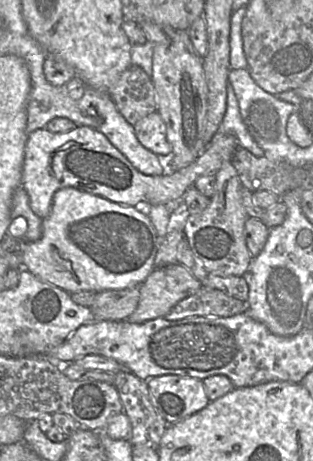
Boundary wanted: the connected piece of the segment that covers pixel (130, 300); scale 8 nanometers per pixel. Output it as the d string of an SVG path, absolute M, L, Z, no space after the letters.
M140 285L120 290L96 293L90 309L98 320L122 321L135 311L140 297Z

